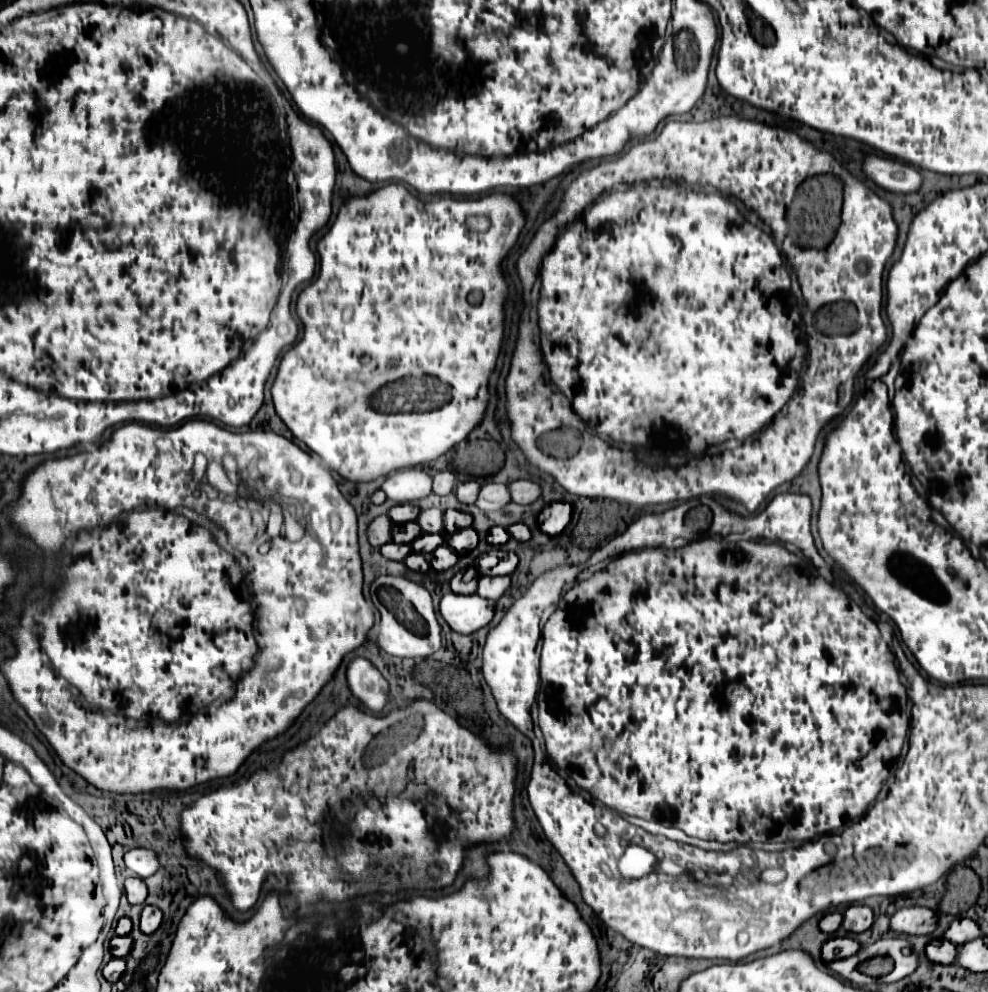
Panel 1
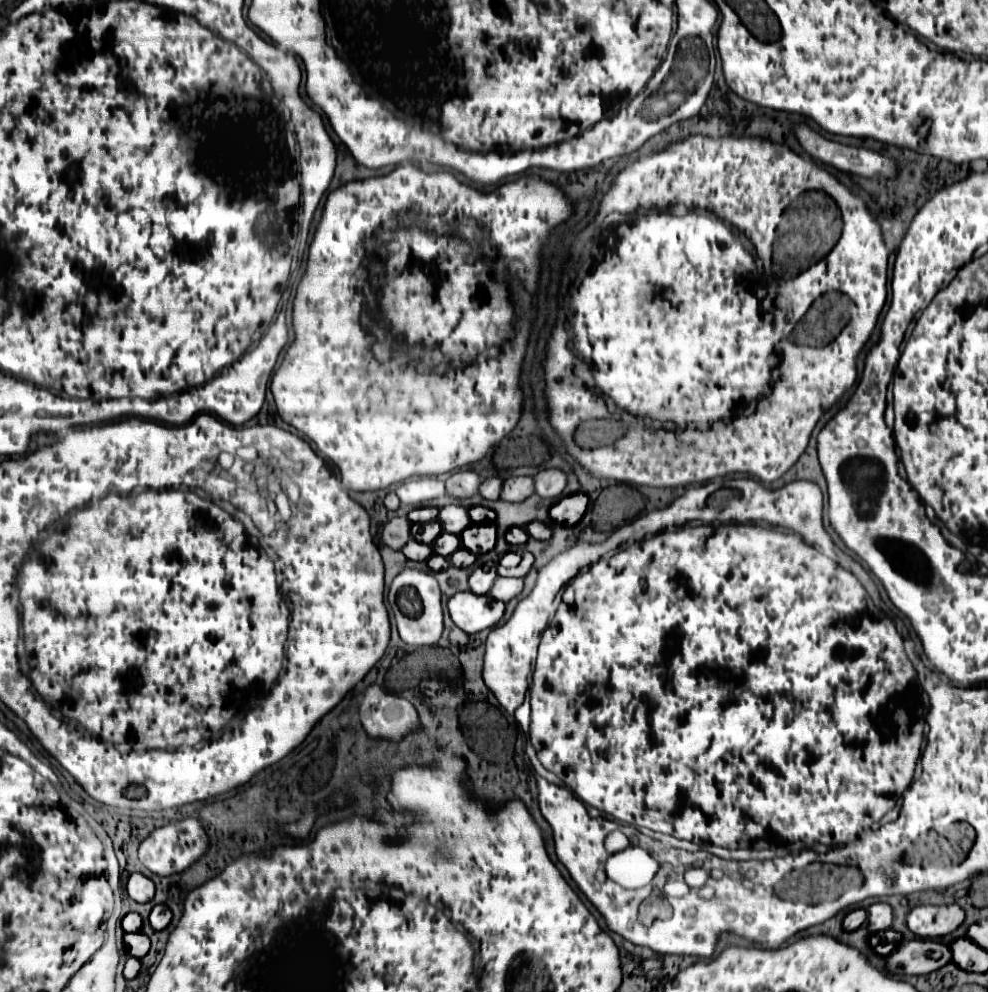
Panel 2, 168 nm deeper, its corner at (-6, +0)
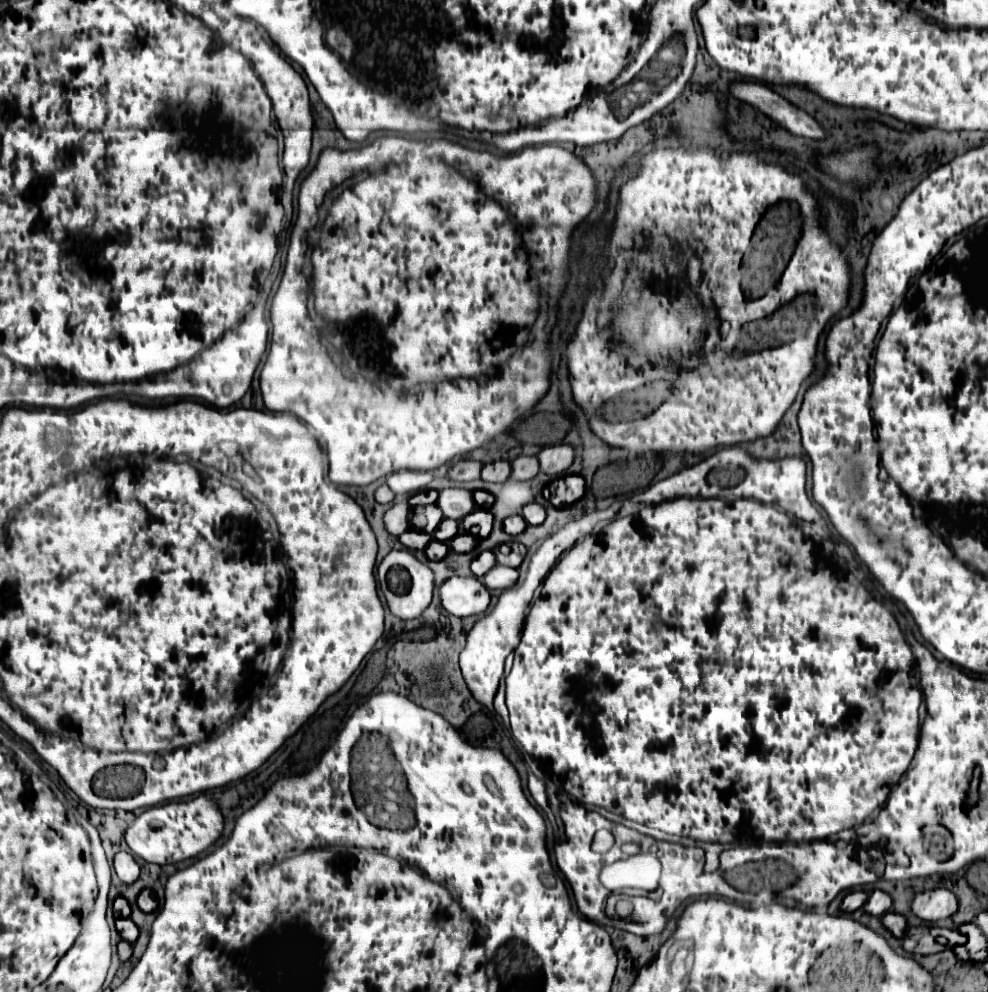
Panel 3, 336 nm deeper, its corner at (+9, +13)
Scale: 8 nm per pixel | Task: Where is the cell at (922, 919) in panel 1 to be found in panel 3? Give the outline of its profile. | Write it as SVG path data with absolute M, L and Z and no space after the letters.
M946 888L920 892L912 900L912 912L922 920L932 920L932 922L944 920L956 914L956 910L958 910L958 900Z

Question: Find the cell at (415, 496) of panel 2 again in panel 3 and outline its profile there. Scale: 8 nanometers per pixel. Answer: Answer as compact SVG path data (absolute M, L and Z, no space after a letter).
M402 470L394 472L386 478L386 484L392 488L394 494L416 494L424 490L432 482L430 472L414 472L414 470Z

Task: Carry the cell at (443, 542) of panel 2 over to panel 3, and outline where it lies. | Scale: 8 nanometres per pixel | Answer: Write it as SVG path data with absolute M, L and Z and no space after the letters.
M444 518L444 520L438 524L438 528L436 528L436 532L434 532L432 536L434 536L436 540L440 540L440 542L448 542L448 540L452 540L452 536L456 536L458 532L460 532L460 522Z

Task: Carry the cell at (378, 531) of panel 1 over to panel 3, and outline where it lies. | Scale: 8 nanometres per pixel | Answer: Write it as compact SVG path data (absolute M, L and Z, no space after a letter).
M408 502L394 504L394 506L386 512L384 522L386 522L386 528L388 528L388 532L390 532L390 534L400 536L402 532L406 532L406 530L410 528L408 512L410 512L410 504L408 504Z

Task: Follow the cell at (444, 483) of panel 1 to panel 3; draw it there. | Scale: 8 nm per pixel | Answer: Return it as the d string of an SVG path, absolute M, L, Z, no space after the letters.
M460 460L458 464L452 466L452 470L448 472L448 478L450 480L458 480L458 482L466 482L466 480L476 480L480 478L480 468L482 468L482 462L478 460Z

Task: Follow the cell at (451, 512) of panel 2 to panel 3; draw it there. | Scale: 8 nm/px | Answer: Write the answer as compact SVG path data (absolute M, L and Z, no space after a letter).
M464 488L442 490L436 504L442 508L444 518L454 518L454 520L462 520L476 508L476 502L472 500L472 492Z

